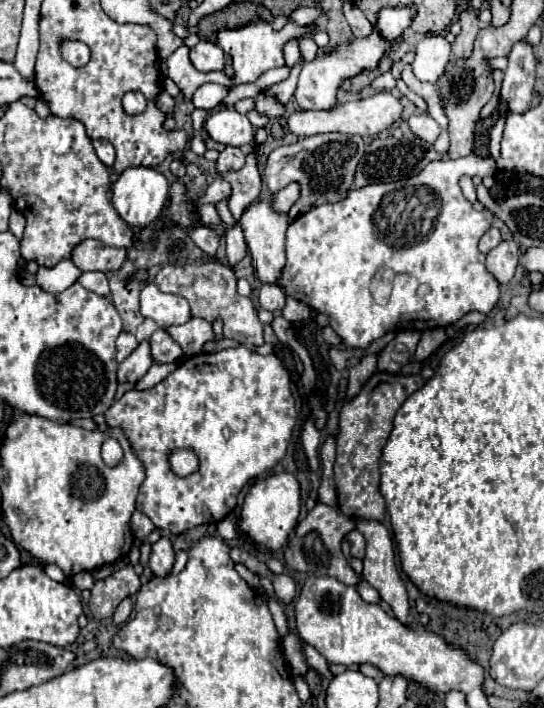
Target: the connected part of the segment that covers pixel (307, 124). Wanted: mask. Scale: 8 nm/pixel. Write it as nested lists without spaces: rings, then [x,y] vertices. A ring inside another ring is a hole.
[[[377,92],[371,98],[337,104],[329,110],[297,110],[287,118],[287,130],[299,138],[315,136],[315,134],[327,134],[327,132],[343,132],[343,134],[359,134],[359,136],[375,136],[383,130],[387,130],[395,120],[401,116],[401,102],[391,92]]]

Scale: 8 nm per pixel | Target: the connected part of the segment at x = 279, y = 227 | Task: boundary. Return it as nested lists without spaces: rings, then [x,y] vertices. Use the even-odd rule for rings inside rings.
[[[263,200],[243,212],[241,226],[243,226],[245,242],[247,242],[247,248],[251,254],[251,266],[255,270],[255,276],[261,280],[261,284],[279,286],[279,278],[281,278],[283,266],[285,266],[285,230],[289,226],[287,214],[275,214],[275,210],[271,210],[271,202]]]

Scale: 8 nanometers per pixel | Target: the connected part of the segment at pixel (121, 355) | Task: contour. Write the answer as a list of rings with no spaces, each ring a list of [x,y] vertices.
[[[121,332],[119,338],[117,338],[117,354],[115,354],[115,360],[117,362],[123,362],[135,348],[137,348],[135,336],[129,334],[129,332]]]

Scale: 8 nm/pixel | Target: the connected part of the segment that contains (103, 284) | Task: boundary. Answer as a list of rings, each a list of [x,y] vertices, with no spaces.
[[[83,272],[77,280],[81,286],[87,290],[99,294],[99,296],[109,296],[109,286],[107,286],[107,276],[103,272]]]

